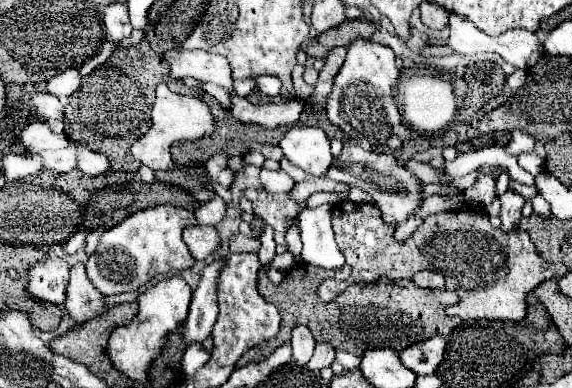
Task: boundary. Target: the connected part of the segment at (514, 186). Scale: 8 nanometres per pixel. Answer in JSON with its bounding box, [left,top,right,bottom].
[509,180,539,200]

